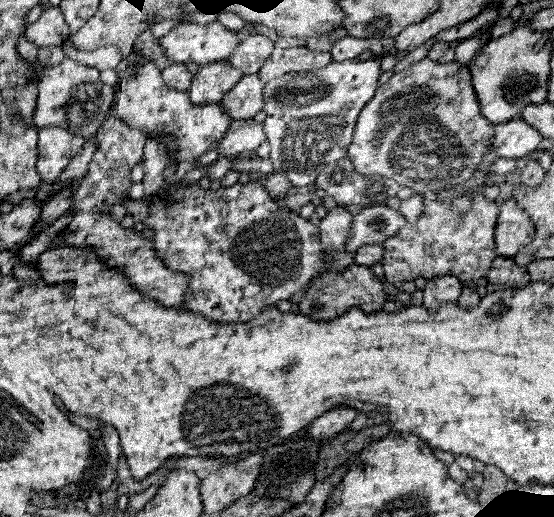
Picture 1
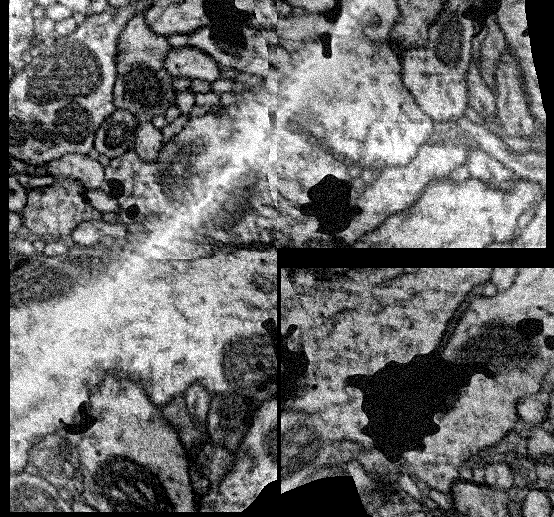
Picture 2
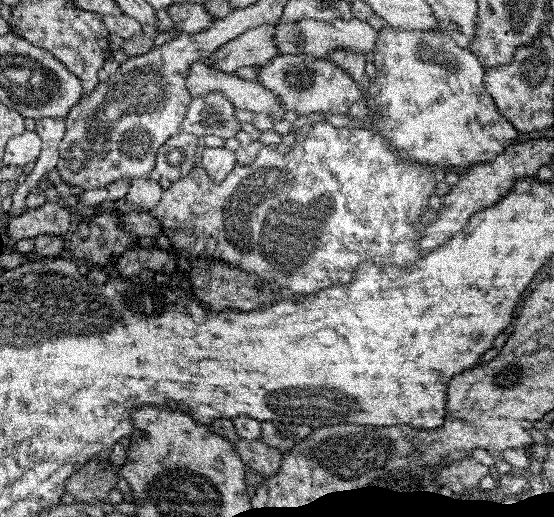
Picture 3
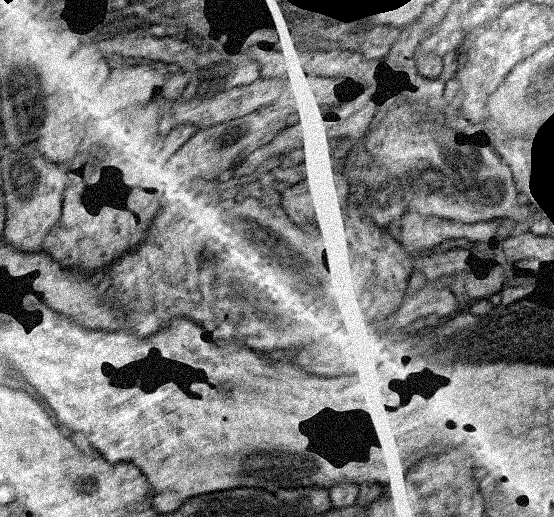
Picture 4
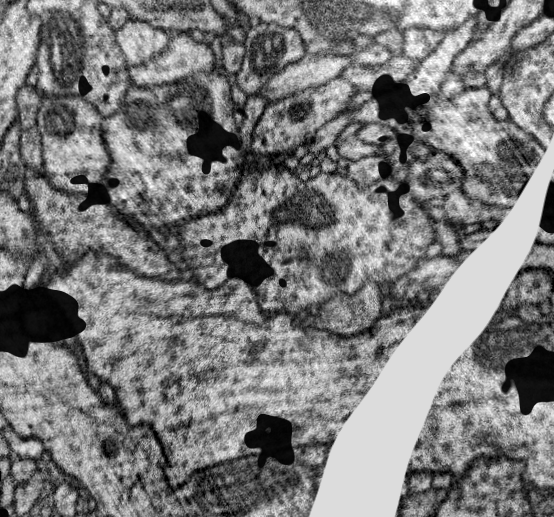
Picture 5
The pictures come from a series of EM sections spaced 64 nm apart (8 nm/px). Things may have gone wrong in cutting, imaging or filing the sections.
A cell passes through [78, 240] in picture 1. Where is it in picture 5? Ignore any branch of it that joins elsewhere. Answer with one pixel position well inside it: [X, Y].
[181, 159]

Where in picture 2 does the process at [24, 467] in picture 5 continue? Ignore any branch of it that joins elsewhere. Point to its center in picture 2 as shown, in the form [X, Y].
[540, 442]

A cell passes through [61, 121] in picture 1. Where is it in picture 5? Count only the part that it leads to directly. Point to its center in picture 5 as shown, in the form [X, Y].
[138, 40]

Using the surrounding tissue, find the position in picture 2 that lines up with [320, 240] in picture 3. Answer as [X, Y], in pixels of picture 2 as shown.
[248, 200]

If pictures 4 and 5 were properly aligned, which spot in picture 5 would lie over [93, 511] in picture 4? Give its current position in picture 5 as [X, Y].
[110, 474]

